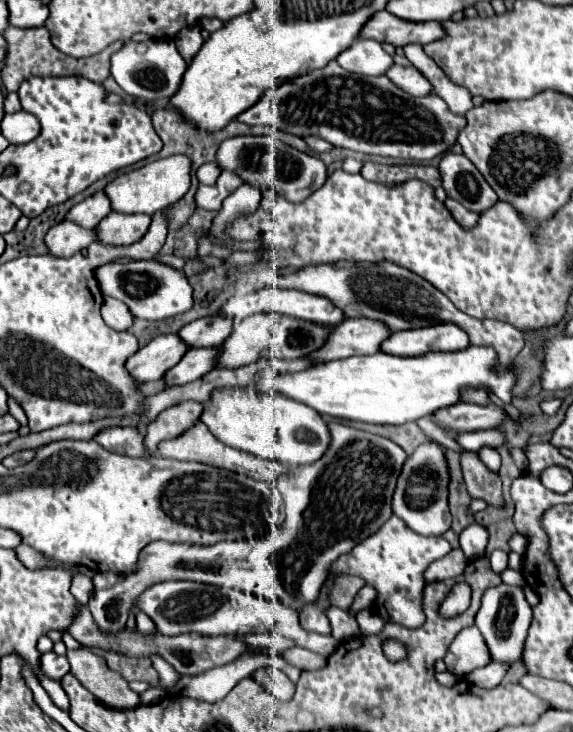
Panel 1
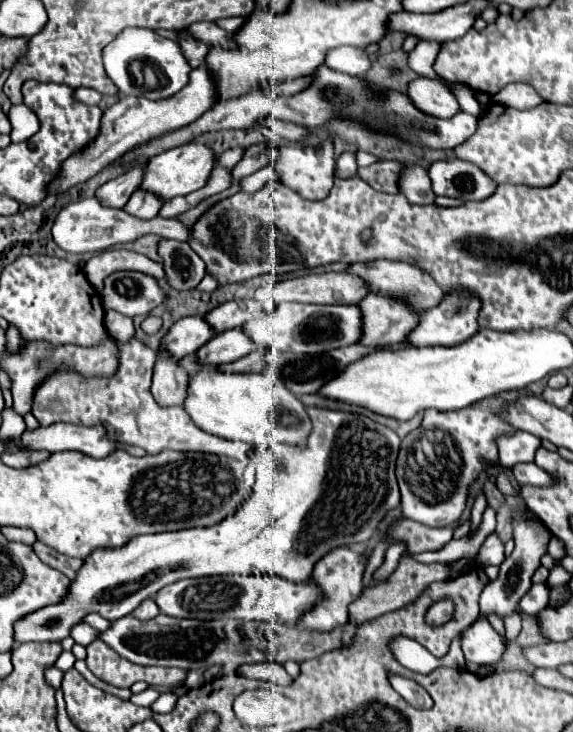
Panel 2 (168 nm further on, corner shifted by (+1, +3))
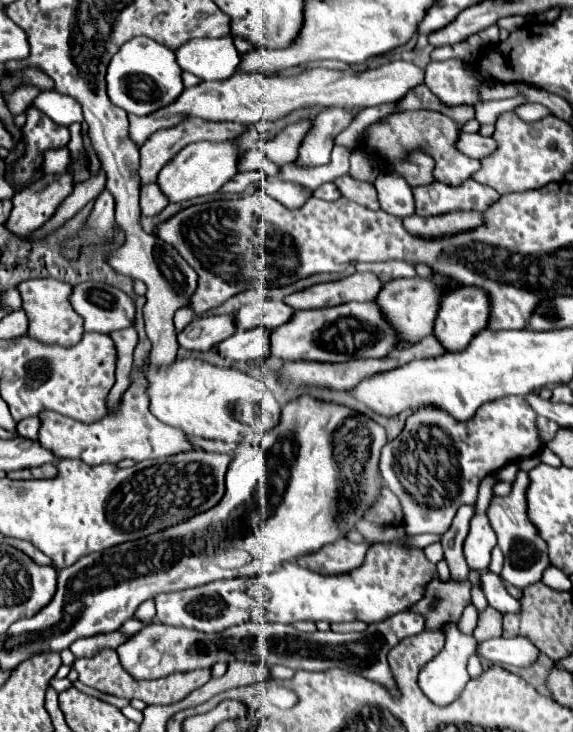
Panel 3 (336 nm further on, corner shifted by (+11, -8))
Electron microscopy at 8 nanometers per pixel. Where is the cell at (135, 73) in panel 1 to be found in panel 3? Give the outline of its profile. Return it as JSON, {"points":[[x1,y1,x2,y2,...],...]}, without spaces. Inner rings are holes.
{"points":[[137,36,125,42,121,50,111,58,111,64,107,68,107,94,113,104,129,114,153,114,155,110,175,102,181,92,181,68,177,68,175,52,147,36]]}

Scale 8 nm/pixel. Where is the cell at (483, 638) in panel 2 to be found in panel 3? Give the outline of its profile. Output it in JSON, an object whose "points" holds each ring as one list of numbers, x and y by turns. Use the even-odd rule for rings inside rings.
{"points":[[523,636,515,638,491,638,477,646,477,652,493,664,531,666,539,658,539,650]]}

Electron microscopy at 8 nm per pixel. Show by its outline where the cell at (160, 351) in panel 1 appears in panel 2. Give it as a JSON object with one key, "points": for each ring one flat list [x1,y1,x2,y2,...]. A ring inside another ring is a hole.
{"points":[[185,317,171,325,167,335,161,339,159,351,171,353,171,357,181,361,185,355,193,355,213,335,215,331,205,323,203,317]]}

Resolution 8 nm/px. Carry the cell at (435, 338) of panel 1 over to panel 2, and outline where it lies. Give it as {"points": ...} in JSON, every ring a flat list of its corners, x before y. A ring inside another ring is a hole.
{"points":[[453,293,453,295,445,295,445,299,425,311,417,323,417,327,405,337,405,343,409,343,411,347,423,347,423,345,459,345,463,341,467,341,469,337,473,337,477,333,477,313,479,313,479,299,471,297,467,293]]}

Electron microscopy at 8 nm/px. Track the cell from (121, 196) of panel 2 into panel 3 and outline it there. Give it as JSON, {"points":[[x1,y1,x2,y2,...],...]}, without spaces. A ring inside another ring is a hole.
{"points":[[185,118,185,122,181,122,175,128,169,130,159,130,153,136,149,136,149,140,145,140,145,144,141,146,141,168,139,168,139,176,143,184,155,182,157,180,157,172,169,164,169,160,183,150,187,144,191,142,199,142,199,140,213,140,213,142,223,142,227,138,237,138,243,134,243,126,235,124,235,122,209,122,209,120,201,120,201,118]]}

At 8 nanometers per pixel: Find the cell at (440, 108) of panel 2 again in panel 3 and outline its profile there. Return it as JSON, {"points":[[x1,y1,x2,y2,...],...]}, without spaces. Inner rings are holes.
{"points":[[433,110,399,112,393,118,383,120,375,128,365,128,365,132,367,132,365,144,371,150,377,150,381,156,385,156,385,160,399,160,399,156,403,158,411,148,423,148,425,152,433,154,433,158,435,158,435,170,433,170,435,180,457,186,457,184,463,184,465,180,469,180,473,176,473,172,477,172,477,168,481,168,479,160,467,158,463,152,457,150,457,146,455,146,457,136,459,136,457,128,459,128,457,122,441,112,433,112]]}

